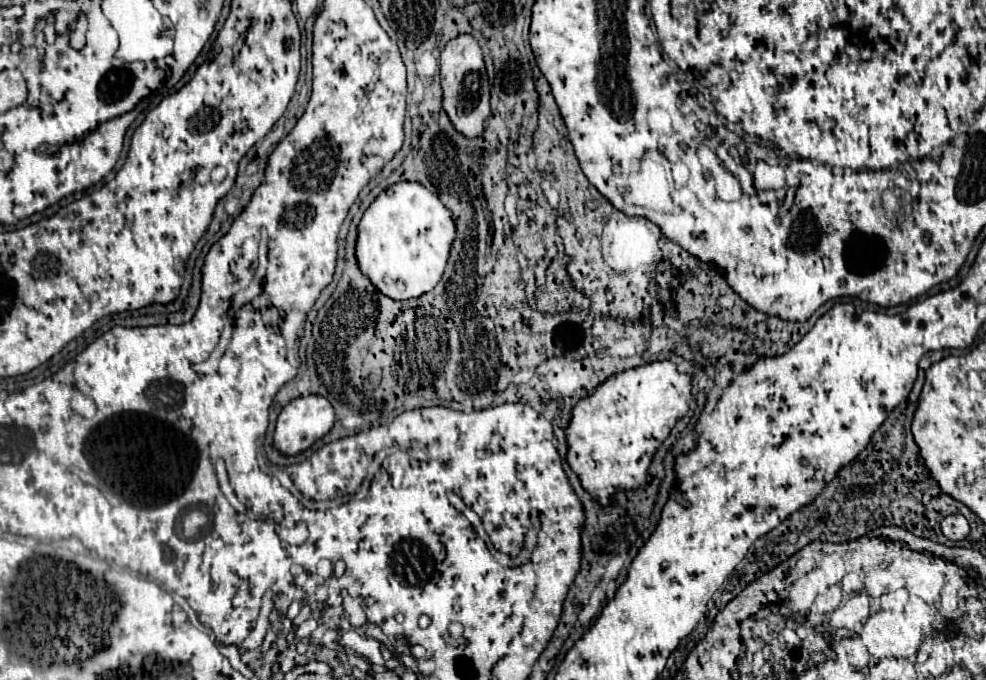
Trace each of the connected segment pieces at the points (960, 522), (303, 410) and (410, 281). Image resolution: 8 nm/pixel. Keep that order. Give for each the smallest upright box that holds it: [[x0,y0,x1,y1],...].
[[942,514,970,540],[274,394,334,456],[356,182,454,300]]

